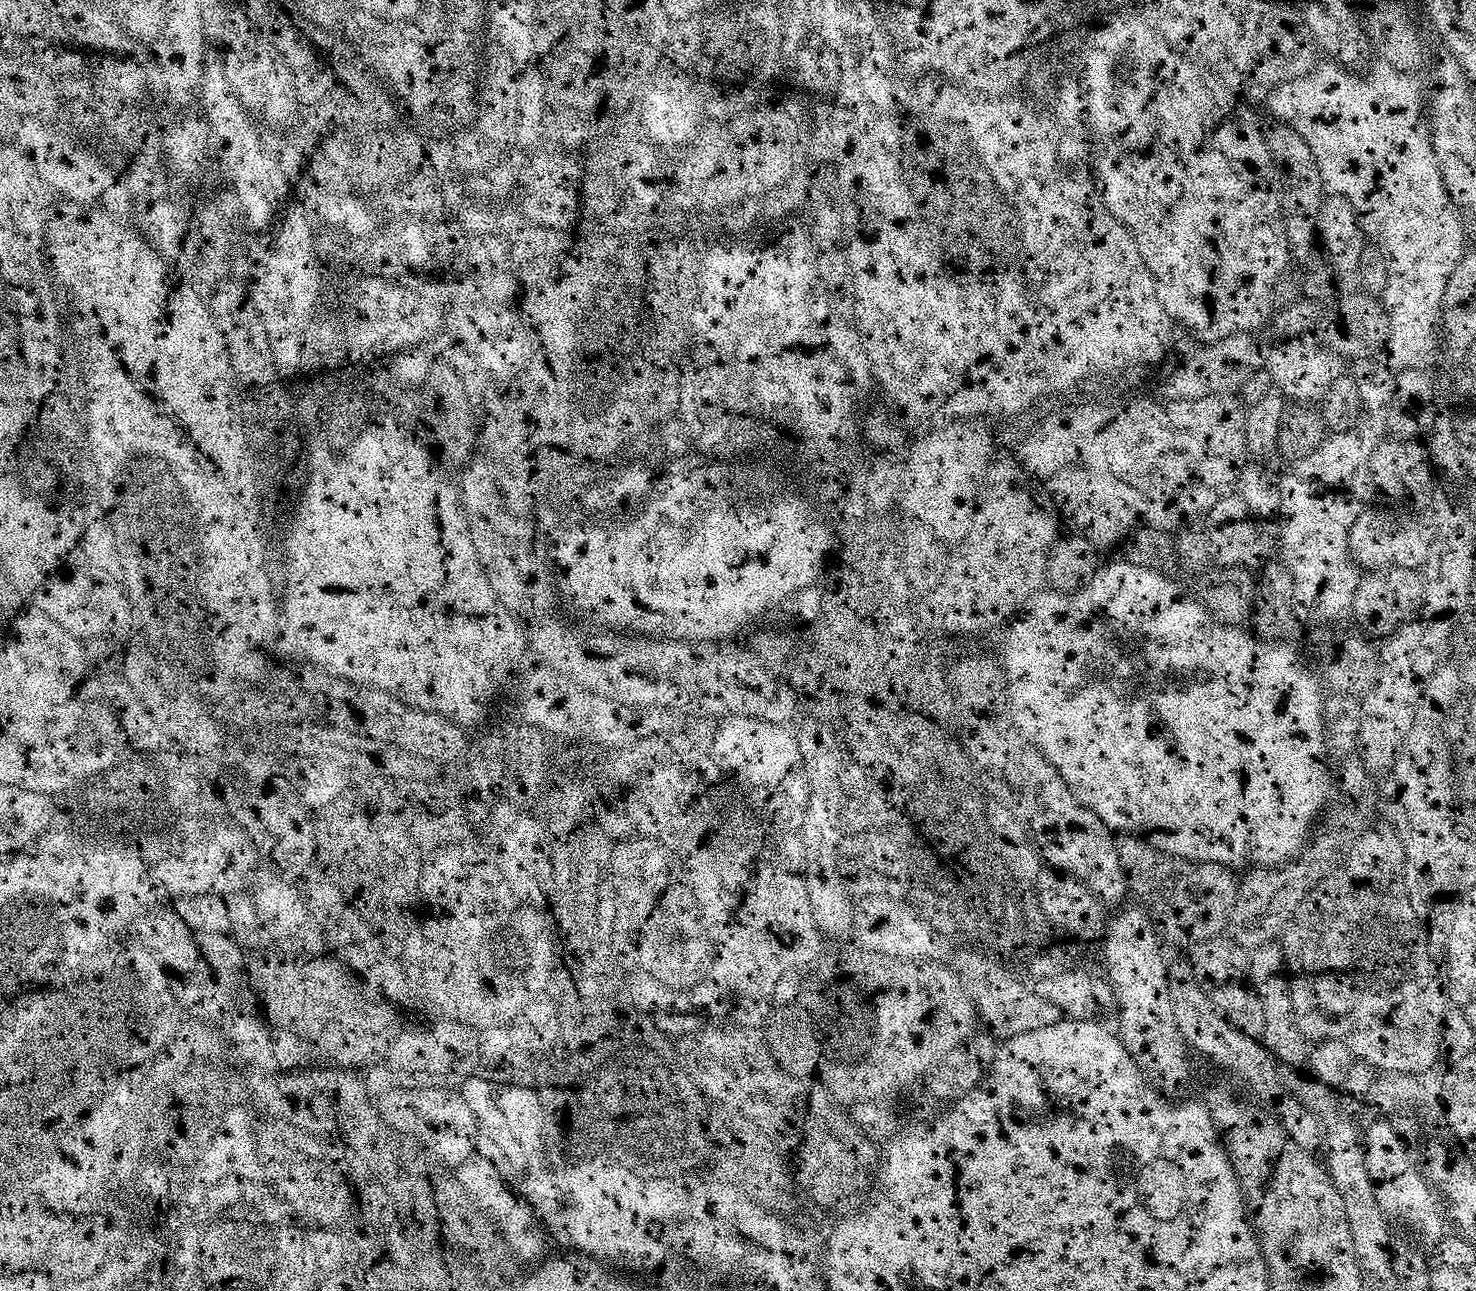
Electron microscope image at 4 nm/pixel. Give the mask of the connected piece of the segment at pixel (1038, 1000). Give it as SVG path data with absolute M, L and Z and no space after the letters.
M972 948L957 954L954 967L974 1002L977 1017L983 1023L984 1020L988 1023L986 1028L991 1035L1007 1038L1014 1034L1026 1034L1026 1030L1042 1030L1045 1026L1054 1026L1054 1022L1062 1019L1058 1006L1047 998L1041 998L1029 981L1015 976L1006 965L994 960L996 958L993 955Z

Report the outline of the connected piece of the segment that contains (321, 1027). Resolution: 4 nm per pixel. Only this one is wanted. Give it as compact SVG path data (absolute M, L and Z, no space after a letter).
M275 951L253 964L251 961L246 968L247 983L248 980L252 983L264 1007L263 1015L273 1025L304 1037L317 1053L328 1056L329 1065L338 1068L356 1070L359 1064L387 1053L390 1042L402 1030L396 1013L399 1011L393 1005L369 995L351 970L331 955L316 954L309 958L304 954Z

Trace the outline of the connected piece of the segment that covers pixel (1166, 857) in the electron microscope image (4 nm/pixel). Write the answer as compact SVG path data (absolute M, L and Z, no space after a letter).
M1134 832L1117 835L1116 845L1122 870L1128 876L1131 895L1148 909L1165 941L1191 946L1221 935L1231 925L1234 902L1240 889L1240 880L1233 869L1225 864L1166 854Z

